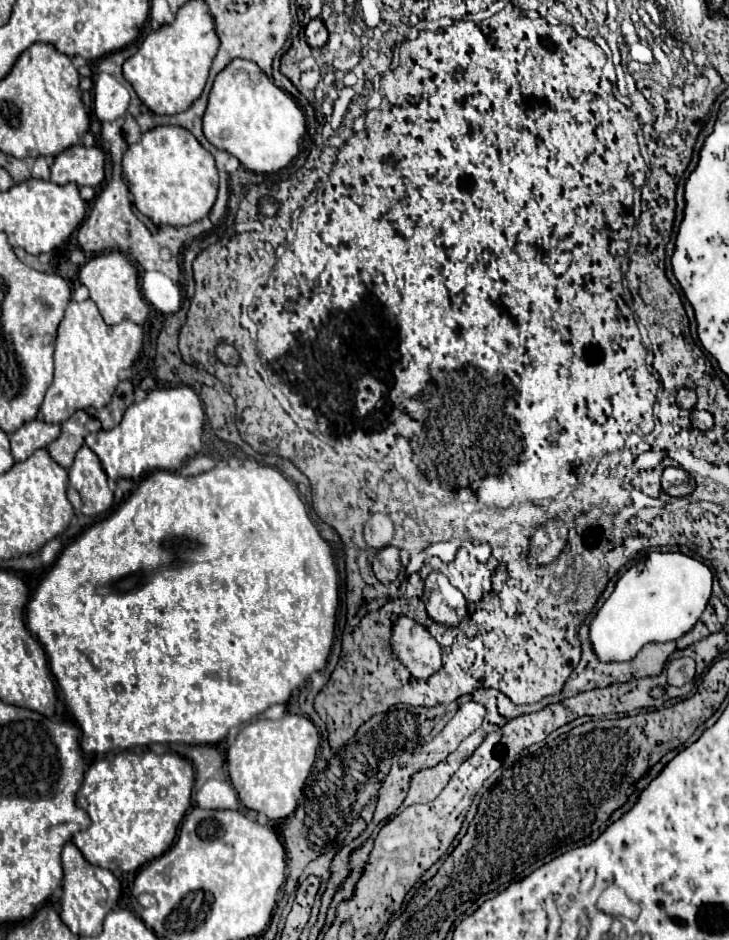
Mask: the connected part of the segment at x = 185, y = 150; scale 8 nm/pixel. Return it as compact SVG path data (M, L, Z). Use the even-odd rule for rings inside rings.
M157 126L141 136L139 142L131 144L123 156L123 178L133 196L135 208L147 216L155 226L189 226L209 216L217 198L217 168L213 156L195 140L191 132L179 126Z

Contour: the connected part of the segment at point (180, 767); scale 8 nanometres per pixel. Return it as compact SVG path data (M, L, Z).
M121 750L115 752L103 760L97 760L89 766L85 772L85 782L77 792L77 806L83 808L89 818L91 826L83 832L77 832L73 836L73 844L81 850L85 860L93 866L107 868L107 870L121 870L121 872L135 872L143 864L159 858L165 854L175 836L177 828L191 806L191 786L193 786L193 766L189 760L185 760L179 754L153 754L153 752L143 752L137 754L133 750Z

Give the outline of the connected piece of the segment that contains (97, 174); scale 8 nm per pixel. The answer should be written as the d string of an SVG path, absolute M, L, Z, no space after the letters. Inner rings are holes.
M71 146L55 156L51 166L51 182L77 184L97 188L105 178L105 154L97 146Z

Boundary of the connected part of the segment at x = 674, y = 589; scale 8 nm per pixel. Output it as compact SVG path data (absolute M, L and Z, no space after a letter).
M651 552L645 562L633 564L617 582L611 598L605 600L603 608L591 622L591 642L593 650L601 660L631 660L649 642L669 642L677 640L689 632L701 618L713 586L713 572L707 564L681 554L681 552Z

